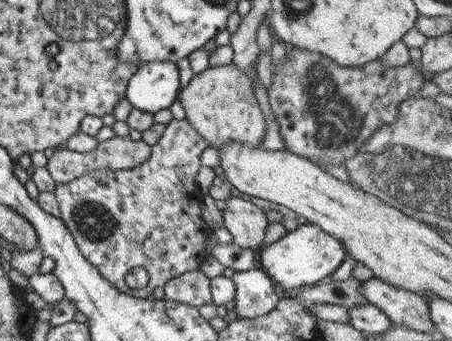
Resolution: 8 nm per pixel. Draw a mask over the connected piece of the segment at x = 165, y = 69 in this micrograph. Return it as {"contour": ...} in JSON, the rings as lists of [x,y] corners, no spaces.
{"contour":[[[147,62],[138,66],[125,87],[125,98],[134,109],[156,113],[175,101],[179,73],[174,62]]]}

